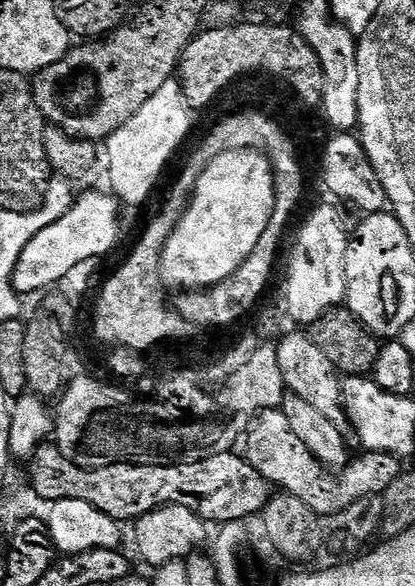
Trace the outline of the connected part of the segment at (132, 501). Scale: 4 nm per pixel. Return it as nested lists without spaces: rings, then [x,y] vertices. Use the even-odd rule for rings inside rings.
[[[46,442],[33,449],[28,461],[29,487],[40,497],[56,500],[79,500],[96,506],[112,519],[137,522],[149,512],[166,505],[187,507],[202,521],[215,520],[218,526],[230,521],[245,521],[246,516],[257,517],[272,495],[272,486],[265,478],[233,451],[216,454],[191,464],[172,466],[136,466],[117,464],[103,468],[78,468],[53,443]]]

